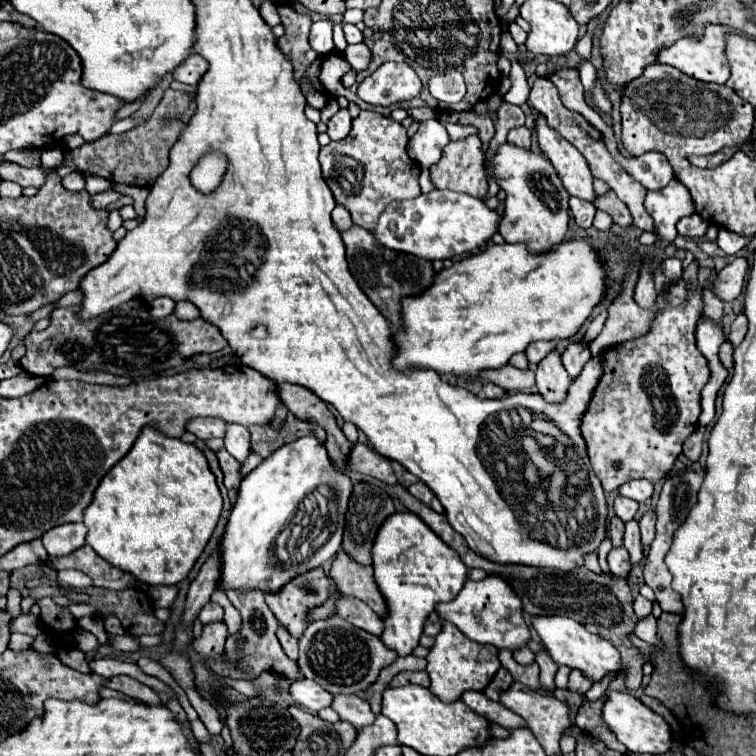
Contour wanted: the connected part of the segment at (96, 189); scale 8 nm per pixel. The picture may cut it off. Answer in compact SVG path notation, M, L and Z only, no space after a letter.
M86 176L86 190L90 196L96 196L100 192L106 192L112 188L112 182L100 176Z

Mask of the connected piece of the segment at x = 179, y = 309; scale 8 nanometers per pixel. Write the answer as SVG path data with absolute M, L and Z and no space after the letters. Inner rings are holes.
M176 302L174 314L180 320L194 320L194 318L200 316L200 310L194 304L190 304L190 302Z

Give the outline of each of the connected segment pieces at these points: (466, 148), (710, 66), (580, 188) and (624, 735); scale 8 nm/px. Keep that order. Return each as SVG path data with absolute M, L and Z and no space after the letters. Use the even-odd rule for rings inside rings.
M470 136L462 142L450 142L442 154L442 160L430 168L430 174L436 188L484 198L488 194L488 178L480 138Z
M706 24L704 32L700 36L684 36L678 42L674 42L670 48L662 48L658 52L658 62L660 64L670 64L674 68L678 68L680 72L702 80L702 82L716 82L716 84L724 84L730 76L730 68L724 56L724 34L730 32L730 26L720 26L720 24Z
M532 110L532 118L540 150L556 168L566 192L582 200L594 200L596 194L592 190L592 174L584 162L584 156L552 126L546 126L548 122L538 110Z
M608 690L606 700L602 706L602 720L608 724L608 728L616 734L616 738L630 750L630 752L648 752L648 754L664 754L670 748L670 726L662 716L652 712L648 706L644 706L636 696L630 692L618 692Z

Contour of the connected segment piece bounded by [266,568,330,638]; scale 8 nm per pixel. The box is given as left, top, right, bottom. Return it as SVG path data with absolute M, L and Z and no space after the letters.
M322 568L310 570L288 582L278 594L266 594L266 604L282 626L300 638L310 624L310 610L322 606L330 598L330 580Z

